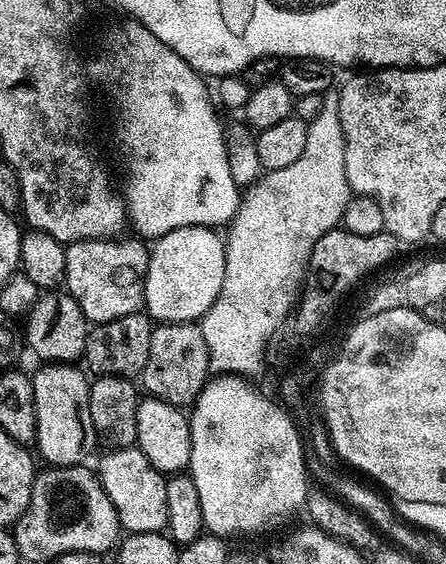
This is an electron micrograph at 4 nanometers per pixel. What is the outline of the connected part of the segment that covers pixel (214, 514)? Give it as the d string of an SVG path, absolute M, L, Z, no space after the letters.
M216 375L204 386L200 396L190 409L190 424L192 426L192 450L188 469L194 479L194 487L198 487L198 500L202 503L202 519L205 530L209 534L225 539L231 539L235 533L264 533L271 525L280 525L287 517L298 514L304 508L304 500L310 488L310 476L304 465L303 443L300 441L299 430L291 416L275 400L263 397L252 385L247 385L238 375Z

